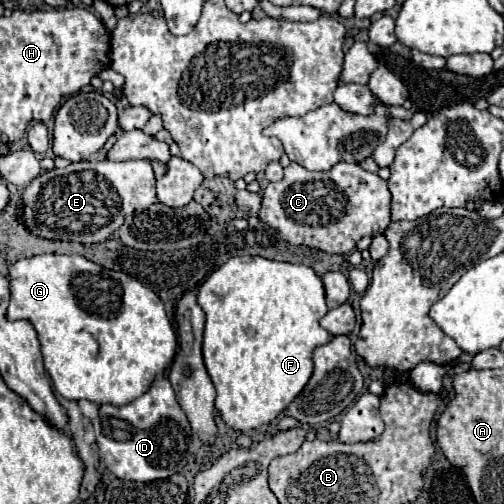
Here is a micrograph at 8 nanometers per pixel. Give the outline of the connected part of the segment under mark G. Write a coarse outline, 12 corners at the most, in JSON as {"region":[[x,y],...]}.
{"region":[[84,256],[10,264],[68,400],[128,404],[176,354],[162,300]]}

